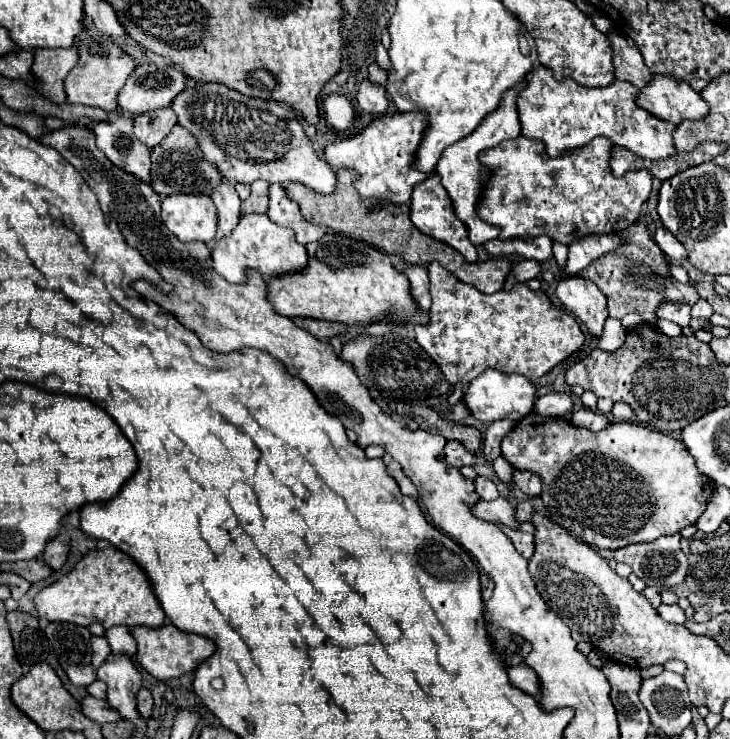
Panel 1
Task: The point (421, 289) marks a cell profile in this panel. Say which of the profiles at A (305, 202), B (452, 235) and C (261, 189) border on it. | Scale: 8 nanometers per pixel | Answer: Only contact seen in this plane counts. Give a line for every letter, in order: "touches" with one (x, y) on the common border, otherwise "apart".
A: touches (418, 264)
B: apart
C: apart

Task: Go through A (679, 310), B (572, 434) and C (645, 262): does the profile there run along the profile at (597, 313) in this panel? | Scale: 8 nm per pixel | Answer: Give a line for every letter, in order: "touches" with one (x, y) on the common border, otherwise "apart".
A: apart
B: apart
C: touches (598, 289)

